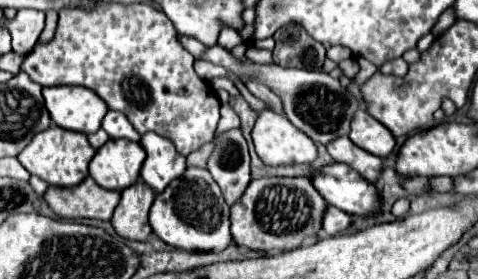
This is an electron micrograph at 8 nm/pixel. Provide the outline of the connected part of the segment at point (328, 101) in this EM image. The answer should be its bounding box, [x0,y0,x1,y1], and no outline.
[198,44,358,144]

